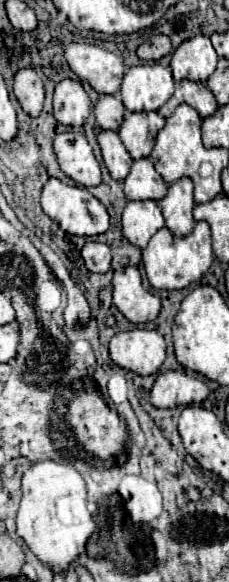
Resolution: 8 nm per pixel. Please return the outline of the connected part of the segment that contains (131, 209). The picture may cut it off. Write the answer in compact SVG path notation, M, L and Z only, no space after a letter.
M128 201L122 211L122 235L144 249L150 237L164 227L164 217L156 201Z

